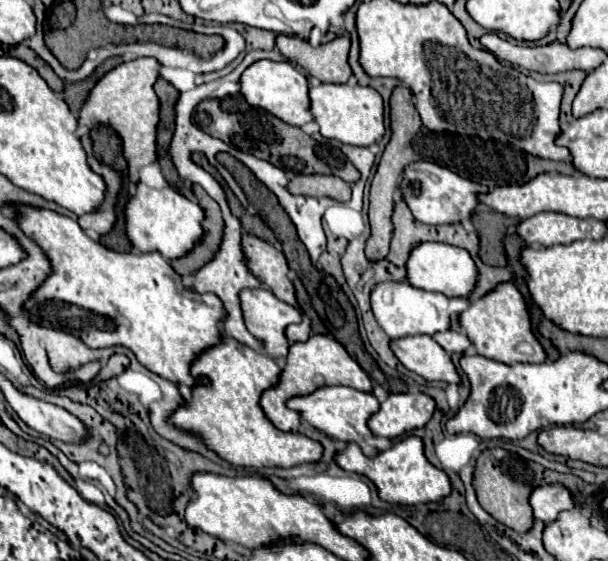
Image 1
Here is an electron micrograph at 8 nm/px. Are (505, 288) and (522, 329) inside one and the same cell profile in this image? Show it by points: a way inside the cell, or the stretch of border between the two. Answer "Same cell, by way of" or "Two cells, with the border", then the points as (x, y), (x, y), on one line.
Same cell, by way of (516, 309)

